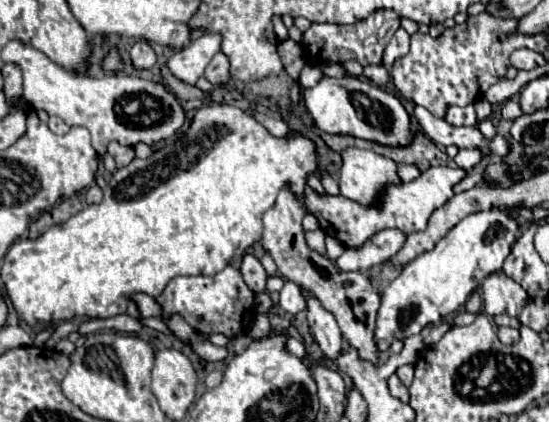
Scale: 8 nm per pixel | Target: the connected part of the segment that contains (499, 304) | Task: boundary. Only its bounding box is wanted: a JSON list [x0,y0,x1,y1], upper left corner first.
[481,273,529,317]

